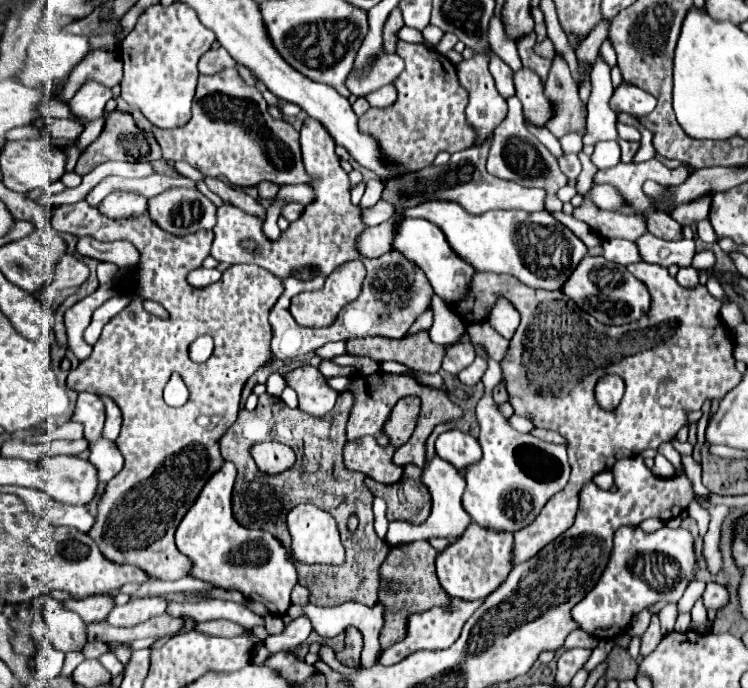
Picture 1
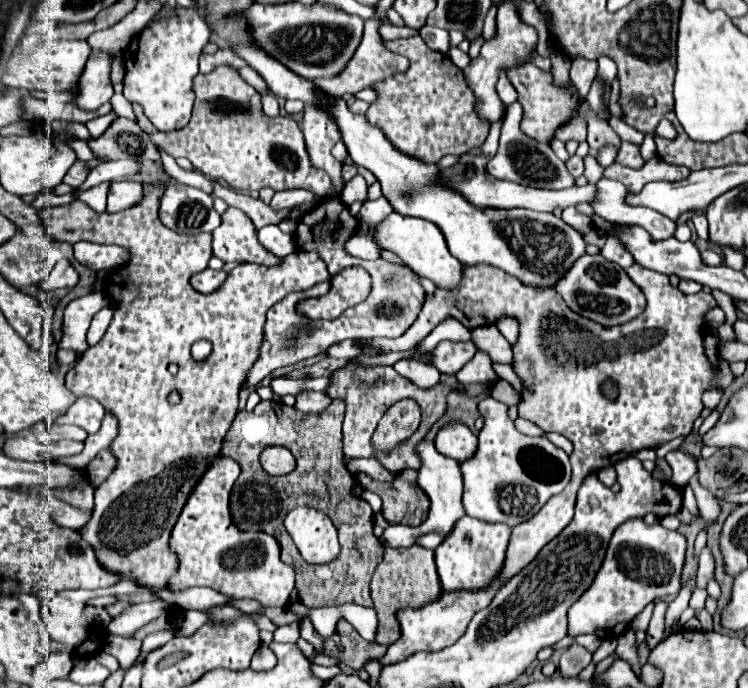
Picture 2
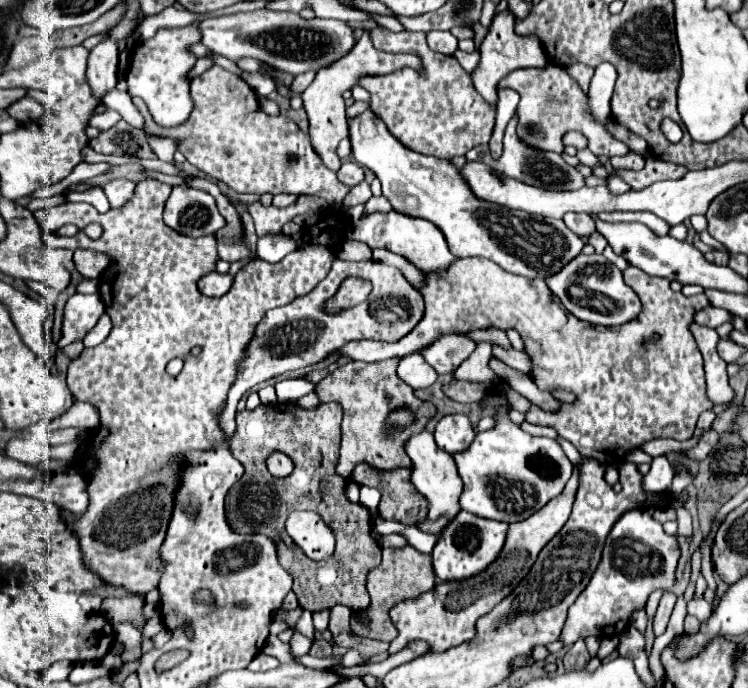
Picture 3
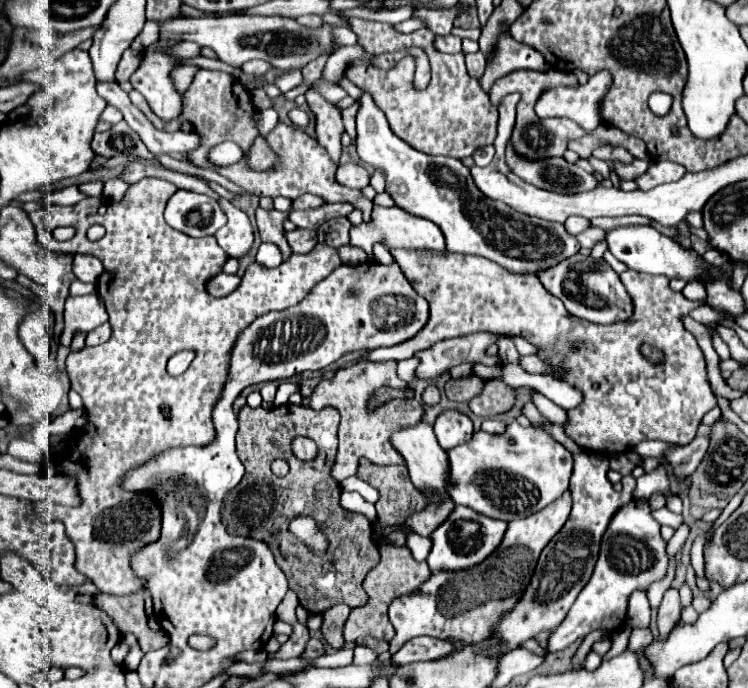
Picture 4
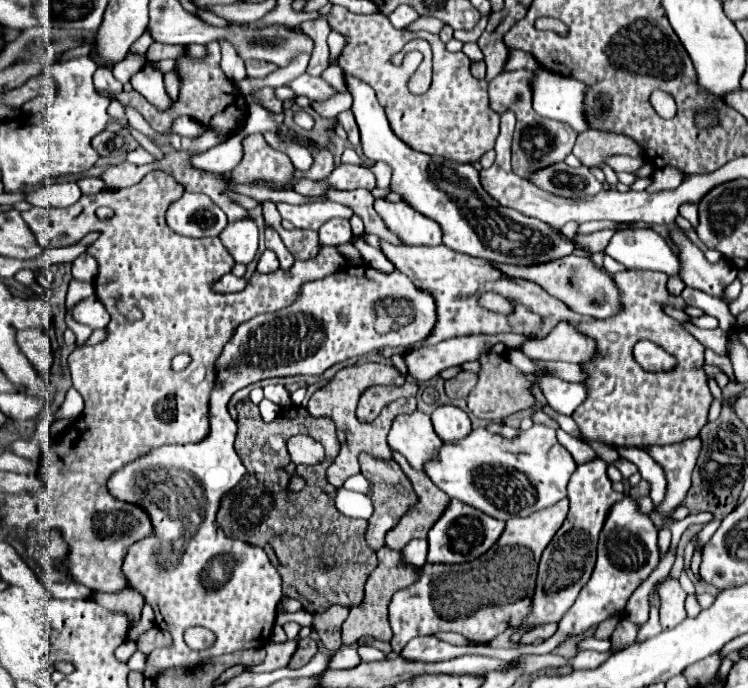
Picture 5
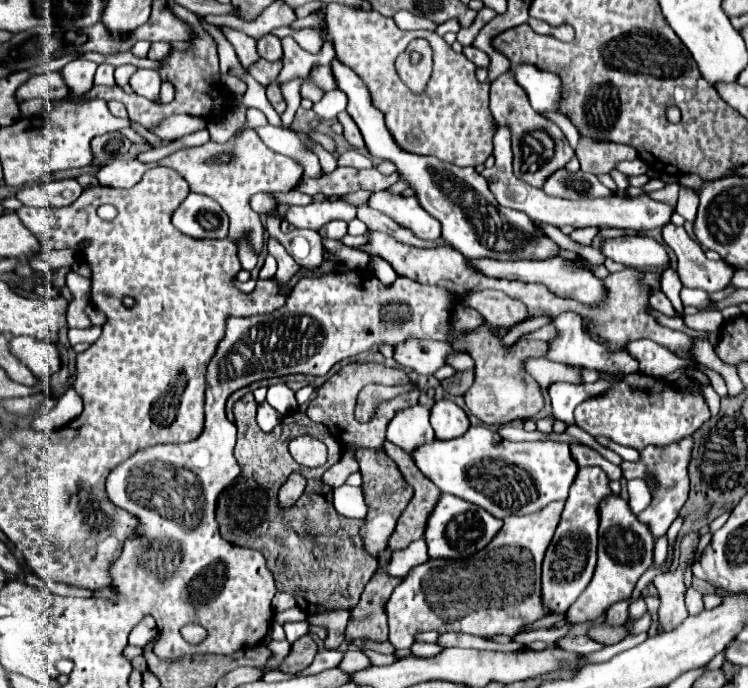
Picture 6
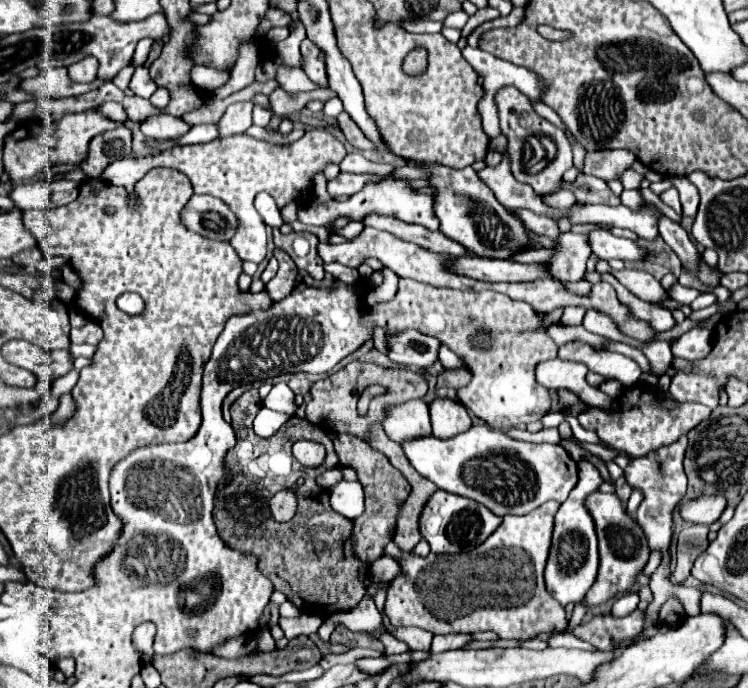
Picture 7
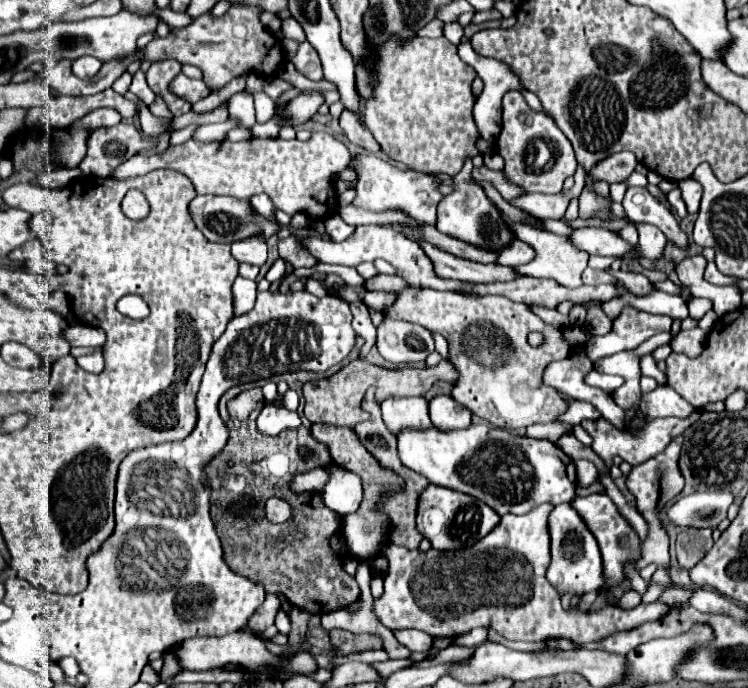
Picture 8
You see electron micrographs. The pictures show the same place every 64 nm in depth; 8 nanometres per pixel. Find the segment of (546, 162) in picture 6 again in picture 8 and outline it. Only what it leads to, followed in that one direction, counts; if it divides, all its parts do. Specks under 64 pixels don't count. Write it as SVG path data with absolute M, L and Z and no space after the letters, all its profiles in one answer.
M518 90L506 92L502 100L502 132L494 144L496 154L504 158L504 176L524 188L524 192L558 194L568 176L576 172L576 156L570 140L560 132L552 118L542 112L534 112Z

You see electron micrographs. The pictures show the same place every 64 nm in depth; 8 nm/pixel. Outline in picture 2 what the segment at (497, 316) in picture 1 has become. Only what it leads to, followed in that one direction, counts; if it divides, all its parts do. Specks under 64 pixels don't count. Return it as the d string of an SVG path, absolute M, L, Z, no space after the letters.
M510 318L498 320L498 322L496 322L496 328L502 332L502 336L504 336L510 344L516 344L516 340L518 340L518 324L516 324L516 320L510 320Z

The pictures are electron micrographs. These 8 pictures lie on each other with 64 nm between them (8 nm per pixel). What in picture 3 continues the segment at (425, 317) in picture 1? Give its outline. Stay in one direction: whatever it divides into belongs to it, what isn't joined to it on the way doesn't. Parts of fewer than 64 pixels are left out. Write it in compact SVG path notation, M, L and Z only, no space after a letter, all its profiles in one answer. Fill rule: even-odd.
M458 258L442 272L420 274L426 278L426 284L418 288L426 302L424 320L394 344L350 342L340 350L342 356L362 362L380 362L414 354L446 334L514 328L522 336L526 352L534 362L530 376L536 386L542 390L558 386L578 396L574 404L562 404L556 414L532 406L526 420L556 428L580 454L604 464L624 460L630 450L640 448L652 438L690 440L698 416L714 406L706 396L702 354L688 328L694 312L708 306L704 294L688 298L682 292L674 292L666 278L648 276L628 266L622 276L640 296L642 310L638 318L628 324L606 328L572 316L548 290L544 280L528 280L504 272L492 260ZM574 474L564 492L550 500L544 508L540 508L536 514L522 522L514 522L508 528L506 544L500 552L500 556L480 574L468 578L468 580L448 580L436 584L430 592L420 594L420 598L404 600L392 606L390 618L398 630L398 636L390 642L390 654L402 650L408 642L412 640L426 640L434 652L442 652L448 648L454 648L458 644L470 642L476 636L476 620L498 604L498 600L508 598L512 588L516 588L518 582L530 572L532 564L536 562L540 550L560 532L560 528L566 524L572 504L574 504L574 494L578 488L578 476Z

